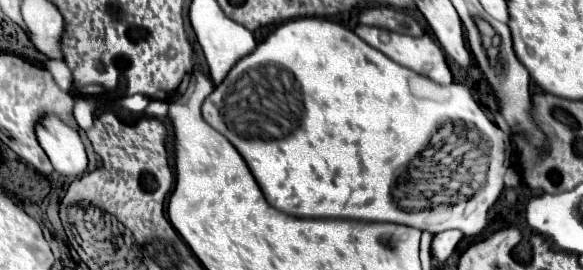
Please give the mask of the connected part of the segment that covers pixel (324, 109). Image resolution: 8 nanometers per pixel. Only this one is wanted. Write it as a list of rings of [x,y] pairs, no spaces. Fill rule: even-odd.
[[[302,17],[302,19],[292,19],[282,23],[278,29],[274,29],[270,33],[268,39],[264,39],[252,53],[248,53],[246,57],[242,57],[226,75],[226,79],[214,87],[214,91],[206,97],[206,101],[202,103],[202,117],[204,121],[216,129],[218,133],[222,133],[232,145],[234,149],[244,155],[244,161],[250,169],[250,173],[254,175],[256,183],[260,185],[266,201],[286,213],[286,215],[294,215],[294,217],[314,217],[314,219],[358,219],[358,221],[386,221],[386,223],[402,223],[402,225],[410,225],[422,231],[432,231],[434,235],[446,229],[460,229],[470,237],[480,235],[486,227],[488,227],[488,211],[492,209],[492,205],[502,197],[504,193],[504,171],[508,169],[508,161],[510,161],[510,137],[506,133],[502,133],[480,109],[480,105],[474,101],[472,91],[468,87],[466,79],[454,81],[452,85],[436,85],[432,81],[428,81],[426,77],[418,77],[414,75],[414,71],[394,63],[392,59],[388,59],[384,53],[372,49],[370,45],[366,45],[356,33],[352,33],[350,29],[338,25],[338,23],[330,23],[324,19],[316,19],[316,17]],[[460,113],[464,113],[464,121],[460,119]],[[460,121],[468,127],[474,127],[476,131],[482,133],[482,147],[476,151],[472,159],[462,157],[462,163],[454,169],[446,169],[446,171],[408,171],[408,165],[412,163],[412,159],[422,153],[432,135],[444,125],[444,123],[454,123]]]

